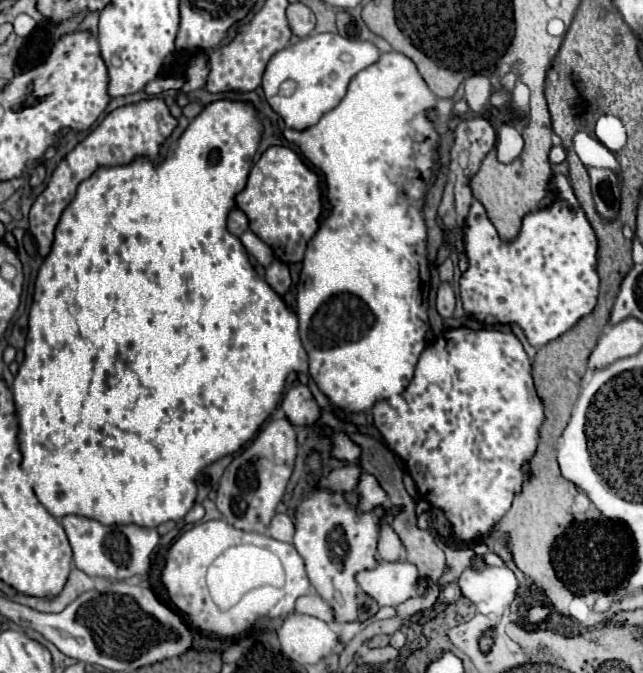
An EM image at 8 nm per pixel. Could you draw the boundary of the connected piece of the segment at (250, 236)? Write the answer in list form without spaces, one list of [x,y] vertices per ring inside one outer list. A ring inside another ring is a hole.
[[[245,231],[241,235],[241,243],[245,245],[245,249],[263,265],[267,267],[271,261],[273,261],[273,251],[253,233],[253,231]]]

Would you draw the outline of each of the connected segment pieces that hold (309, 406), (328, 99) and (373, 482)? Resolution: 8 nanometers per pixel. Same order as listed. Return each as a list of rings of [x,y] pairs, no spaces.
[[[295,385],[281,401],[281,409],[293,425],[313,425],[319,419],[319,405],[307,385]]]
[[[313,33],[313,35],[307,35],[289,47],[277,51],[277,55],[273,55],[273,59],[269,59],[265,73],[263,73],[261,87],[265,91],[267,103],[285,121],[285,125],[295,131],[305,131],[305,127],[317,125],[321,115],[331,111],[343,99],[347,85],[349,85],[349,79],[353,79],[353,75],[357,75],[357,71],[363,71],[365,67],[377,63],[379,57],[381,57],[381,51],[369,41],[345,39],[337,33]]]
[[[363,473],[361,475],[361,481],[359,481],[359,487],[357,491],[361,493],[361,503],[359,503],[359,509],[363,511],[371,511],[375,509],[377,505],[387,505],[387,495],[385,491],[379,487],[377,479],[369,473]]]

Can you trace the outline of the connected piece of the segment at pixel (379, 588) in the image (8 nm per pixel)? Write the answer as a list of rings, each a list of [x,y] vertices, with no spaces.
[[[405,559],[377,561],[377,567],[357,573],[357,585],[363,593],[377,601],[377,605],[397,607],[411,597],[423,597],[427,585],[417,567]]]

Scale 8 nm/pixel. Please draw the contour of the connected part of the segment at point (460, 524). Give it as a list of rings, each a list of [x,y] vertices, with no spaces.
[[[461,327],[447,329],[421,353],[409,387],[397,397],[377,401],[373,421],[387,445],[407,463],[421,497],[447,515],[457,539],[471,541],[489,533],[509,511],[515,491],[523,489],[523,467],[537,451],[545,413],[533,385],[531,361],[515,333]]]

